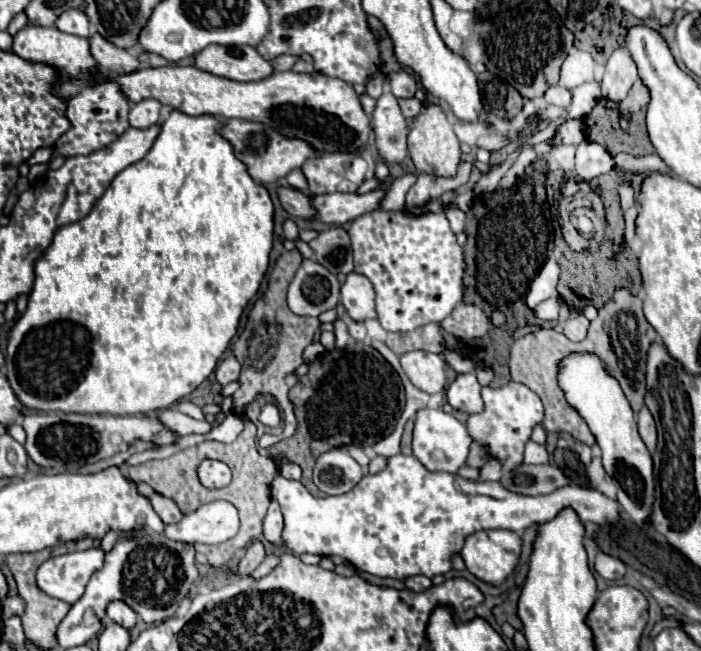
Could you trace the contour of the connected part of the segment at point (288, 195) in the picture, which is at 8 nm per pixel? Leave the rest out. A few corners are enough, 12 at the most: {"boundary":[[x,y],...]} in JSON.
{"boundary":[[278,188],[278,200],[290,216],[314,218],[308,196]]}

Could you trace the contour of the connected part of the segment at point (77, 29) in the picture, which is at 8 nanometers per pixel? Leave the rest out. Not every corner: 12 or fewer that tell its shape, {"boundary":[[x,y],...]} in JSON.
{"boundary":[[66,10],[54,26],[60,32],[88,38],[90,24],[84,12]]}

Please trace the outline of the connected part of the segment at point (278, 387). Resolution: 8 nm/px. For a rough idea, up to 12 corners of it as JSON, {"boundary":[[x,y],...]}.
{"boundary":[[276,260],[232,352],[242,364],[234,412],[272,394],[284,438],[296,432],[286,376],[320,326],[286,304],[302,264]]}

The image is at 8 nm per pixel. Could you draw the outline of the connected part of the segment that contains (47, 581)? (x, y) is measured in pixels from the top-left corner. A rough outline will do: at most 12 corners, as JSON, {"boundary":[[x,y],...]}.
{"boundary":[[102,548],[46,560],[36,584],[74,604],[104,564]]}

